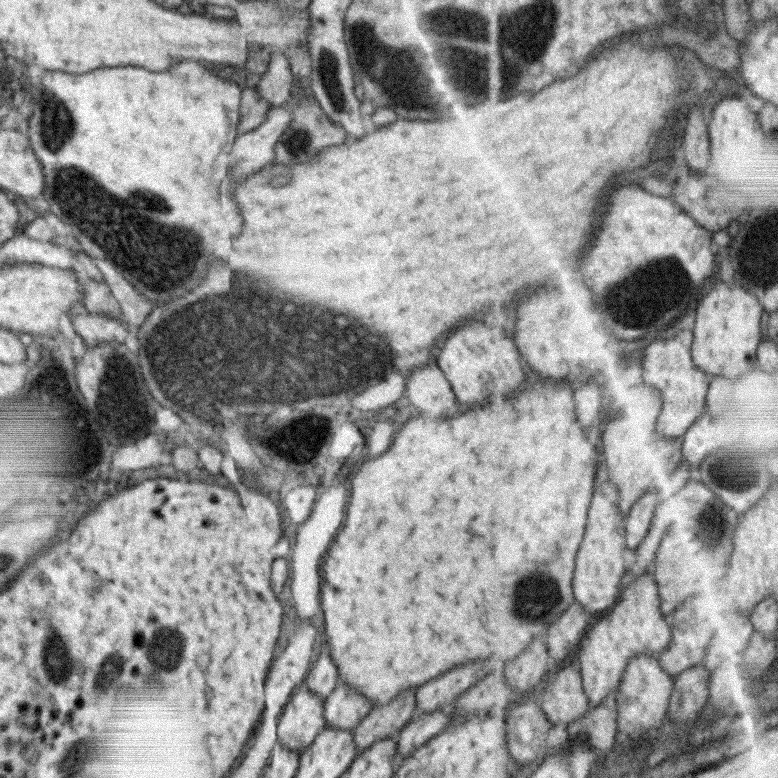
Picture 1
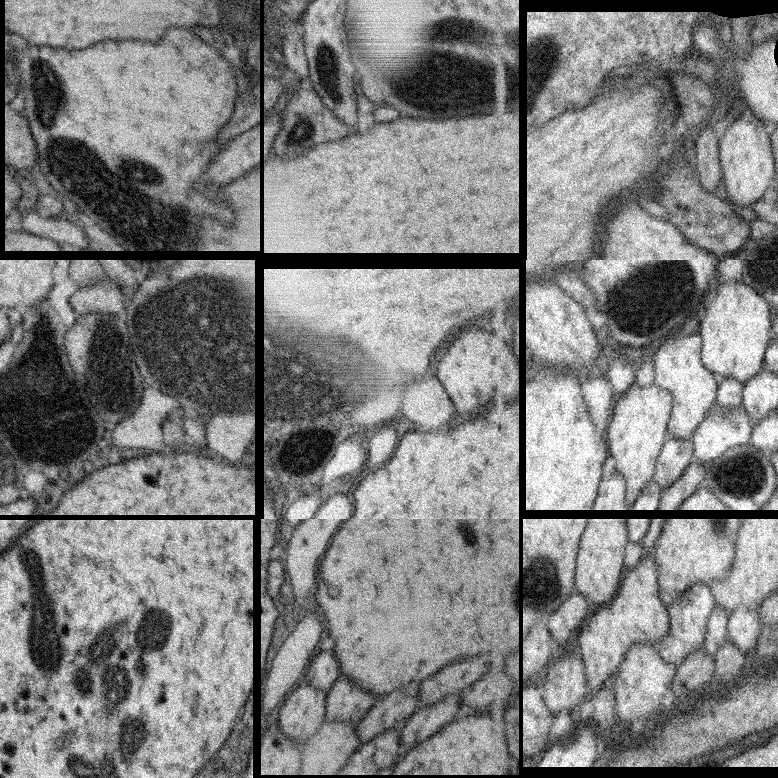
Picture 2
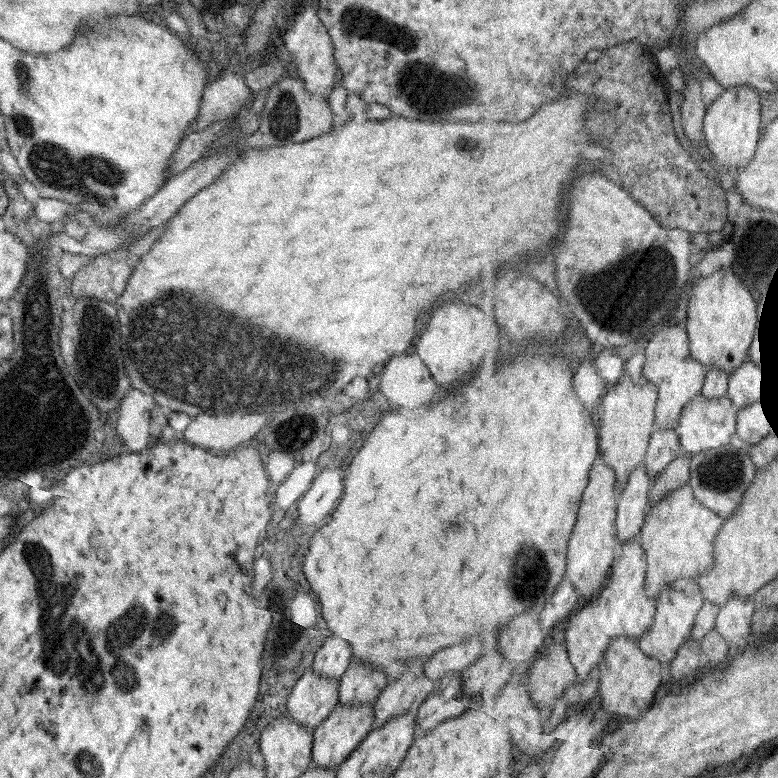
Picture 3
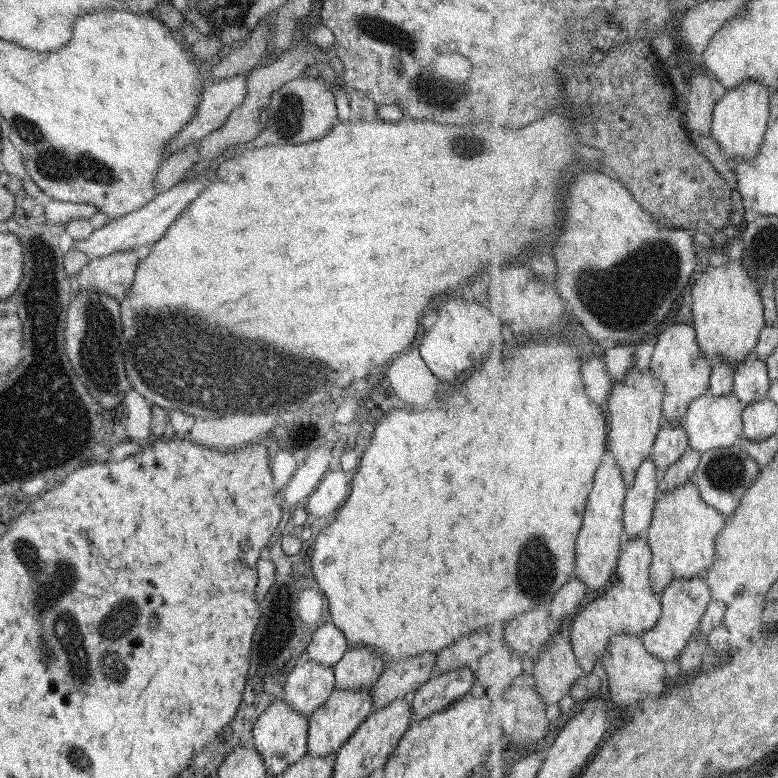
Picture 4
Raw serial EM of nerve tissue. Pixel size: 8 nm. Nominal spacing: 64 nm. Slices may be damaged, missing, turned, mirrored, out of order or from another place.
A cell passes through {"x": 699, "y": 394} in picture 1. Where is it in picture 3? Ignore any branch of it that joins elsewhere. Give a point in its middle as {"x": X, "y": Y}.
{"x": 671, "y": 364}

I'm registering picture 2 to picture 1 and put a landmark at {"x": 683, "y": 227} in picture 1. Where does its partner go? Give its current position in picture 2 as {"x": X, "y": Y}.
{"x": 694, "y": 256}

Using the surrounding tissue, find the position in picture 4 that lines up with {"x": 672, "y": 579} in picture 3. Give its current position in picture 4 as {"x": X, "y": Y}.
{"x": 679, "y": 582}

